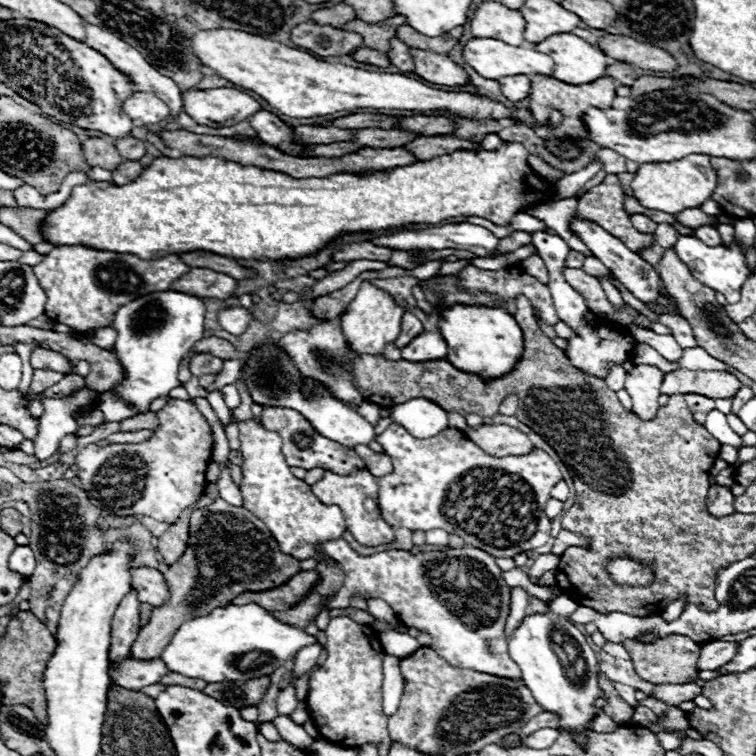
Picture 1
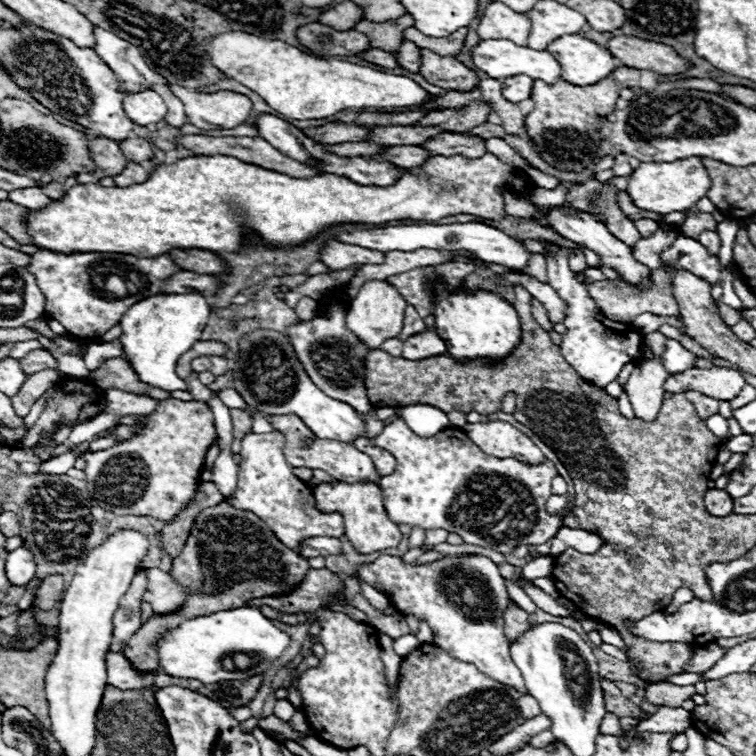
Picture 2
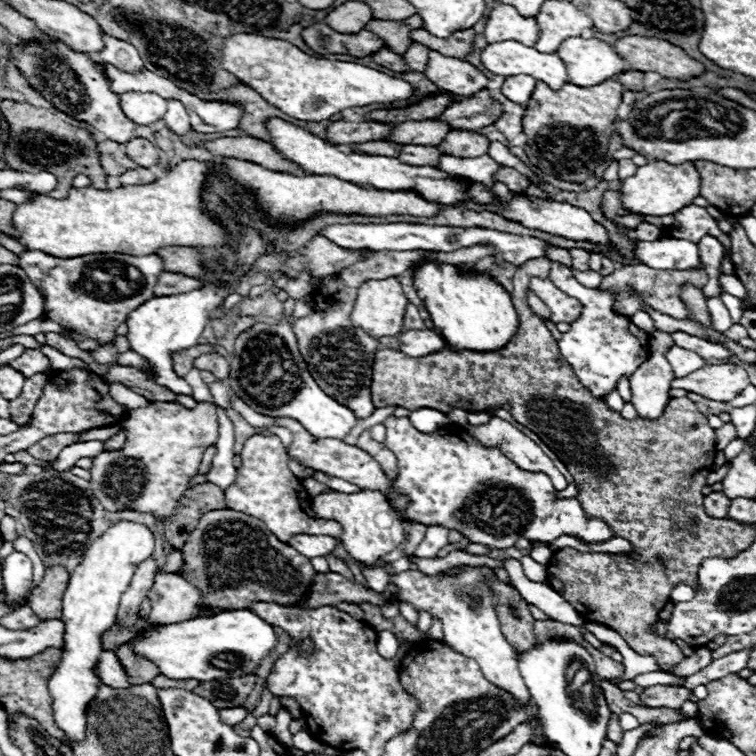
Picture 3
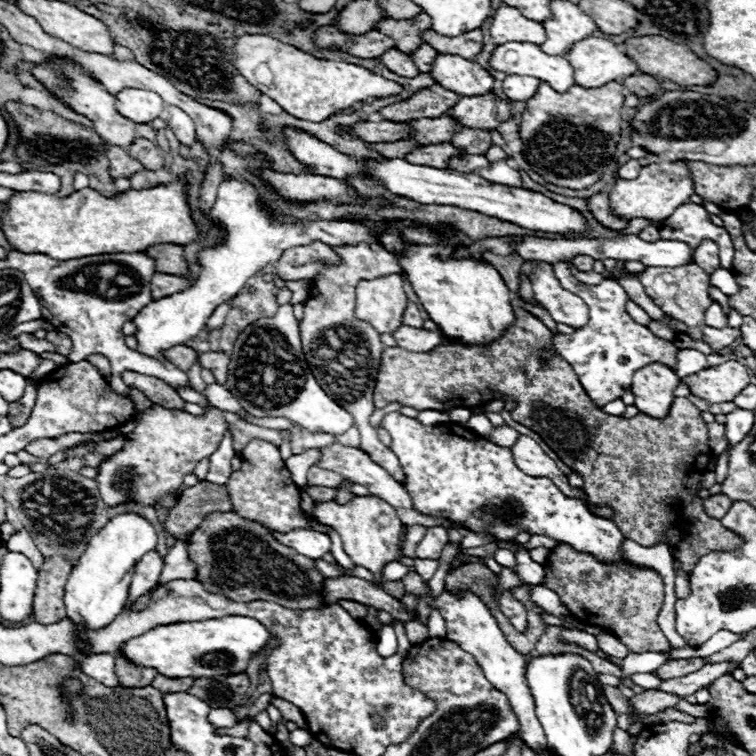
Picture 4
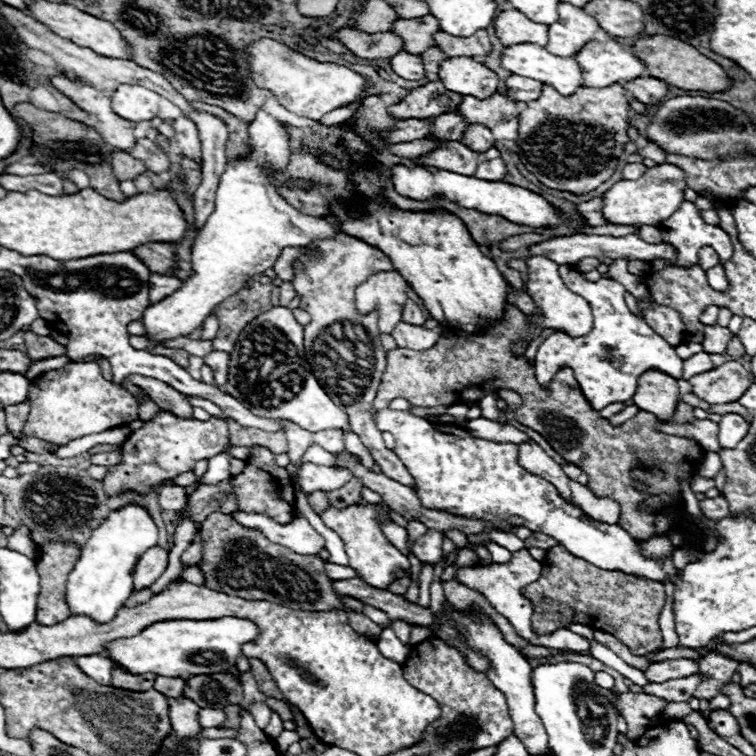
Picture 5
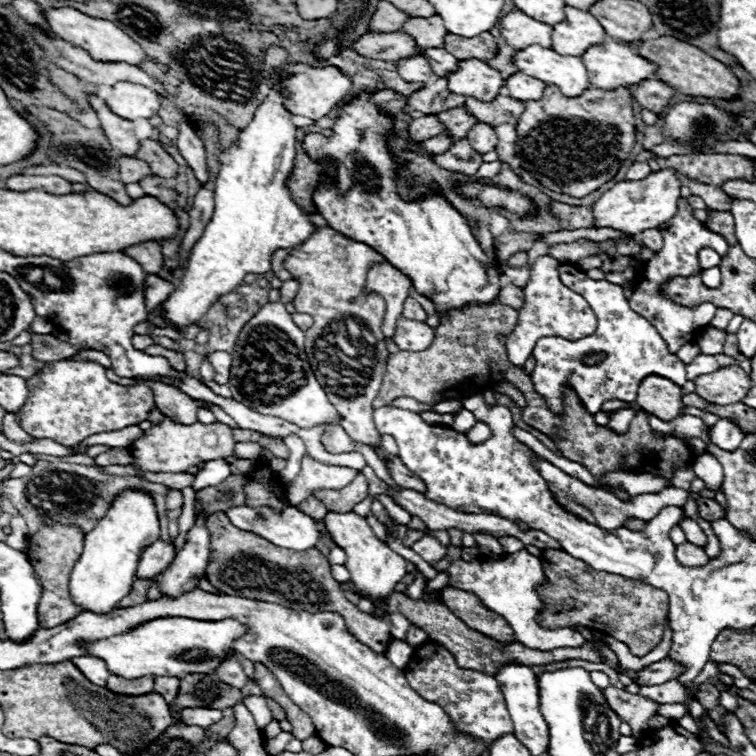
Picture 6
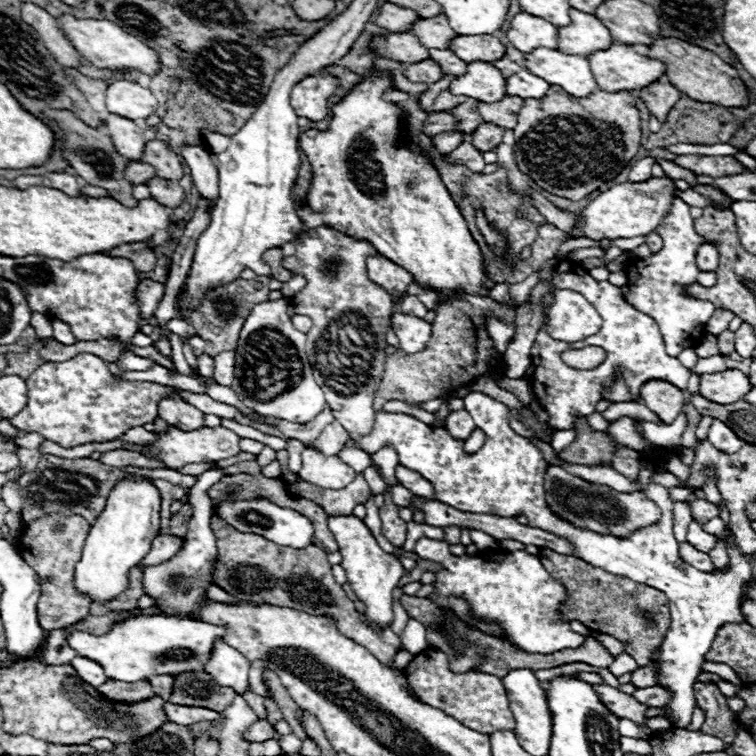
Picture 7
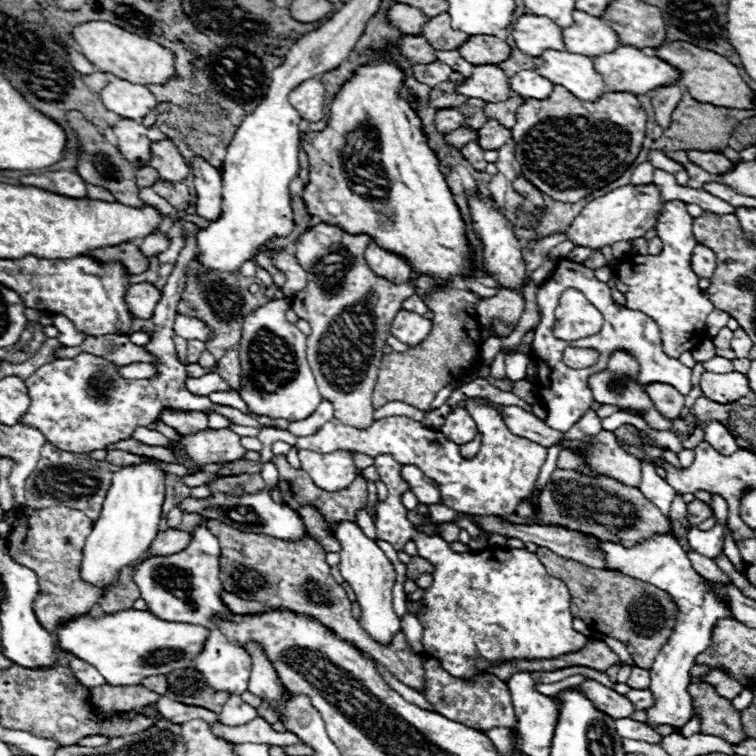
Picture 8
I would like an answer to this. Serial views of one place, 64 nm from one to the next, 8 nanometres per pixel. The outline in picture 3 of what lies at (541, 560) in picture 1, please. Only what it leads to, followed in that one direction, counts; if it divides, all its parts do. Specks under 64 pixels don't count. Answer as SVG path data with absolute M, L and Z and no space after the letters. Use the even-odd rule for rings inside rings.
M522 556L522 566L524 566L524 574L526 574L526 578L528 580L532 580L532 582L542 582L542 580L546 580L546 576L548 576L548 572L546 572L546 564L538 564L536 560L532 560L530 556Z

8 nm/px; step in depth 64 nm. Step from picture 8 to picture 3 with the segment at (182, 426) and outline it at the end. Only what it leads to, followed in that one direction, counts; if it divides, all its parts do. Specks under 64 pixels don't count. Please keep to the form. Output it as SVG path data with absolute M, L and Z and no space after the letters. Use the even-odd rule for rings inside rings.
M110 364L108 372L100 376L106 384L114 384L120 382L126 388L130 388L132 392L148 398L150 402L172 402L176 400L176 394L160 384L156 384L154 380L150 380L144 372L136 370L136 368L122 368L118 364Z

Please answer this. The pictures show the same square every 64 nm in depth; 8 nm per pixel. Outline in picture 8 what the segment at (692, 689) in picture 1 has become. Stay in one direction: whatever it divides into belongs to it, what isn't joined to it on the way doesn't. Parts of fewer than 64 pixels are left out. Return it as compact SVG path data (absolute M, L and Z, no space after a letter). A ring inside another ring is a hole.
M586 680L584 684L580 684L580 688L594 702L594 706L608 716L630 718L636 712L636 708L630 704L630 700L626 700L624 694L618 694L614 688L608 688L596 680Z

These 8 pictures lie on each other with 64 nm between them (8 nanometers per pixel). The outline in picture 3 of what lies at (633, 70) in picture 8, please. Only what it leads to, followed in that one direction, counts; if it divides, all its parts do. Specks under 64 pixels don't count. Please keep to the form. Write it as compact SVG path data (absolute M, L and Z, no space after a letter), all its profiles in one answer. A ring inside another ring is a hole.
M566 38L556 54L562 56L562 62L566 64L568 82L576 86L596 86L628 70L628 64L614 48L596 38Z

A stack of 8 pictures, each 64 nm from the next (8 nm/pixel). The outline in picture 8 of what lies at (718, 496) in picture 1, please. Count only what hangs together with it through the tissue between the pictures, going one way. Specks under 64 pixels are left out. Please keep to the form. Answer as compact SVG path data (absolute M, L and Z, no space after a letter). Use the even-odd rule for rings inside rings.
M694 500L688 504L688 522L690 524L700 524L712 516L714 516L712 508L708 504L702 504L702 500Z

